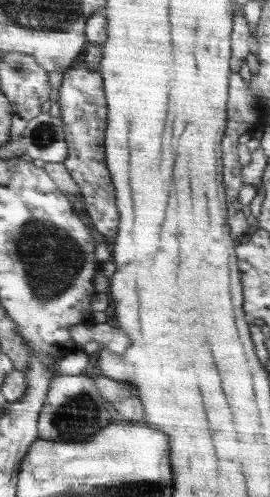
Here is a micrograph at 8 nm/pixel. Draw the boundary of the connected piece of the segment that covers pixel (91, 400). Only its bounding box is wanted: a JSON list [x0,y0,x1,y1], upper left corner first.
[40,374,111,441]

